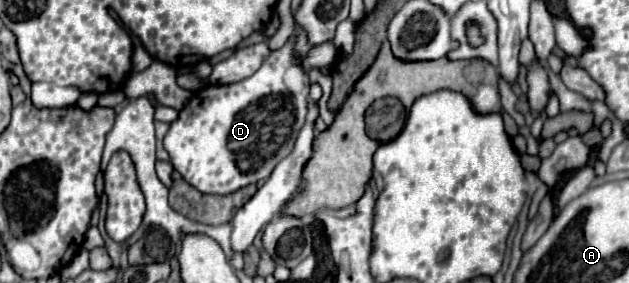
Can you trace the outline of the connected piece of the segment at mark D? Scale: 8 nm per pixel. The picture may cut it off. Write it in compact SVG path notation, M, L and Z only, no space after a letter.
M286 43L284 47L272 51L272 55L262 63L262 67L260 67L254 75L250 75L248 79L242 79L242 81L232 83L232 85L208 85L208 87L204 87L204 89L200 89L200 91L196 91L196 93L192 95L192 99L188 101L188 105L178 113L178 119L170 123L170 131L168 131L166 137L164 137L164 149L166 149L168 155L170 155L170 163L172 163L174 169L184 177L184 181L188 181L192 187L196 187L196 189L202 191L202 193L230 195L230 193L234 193L234 191L238 191L238 189L242 189L242 187L246 187L246 185L250 185L250 183L262 183L264 179L270 177L272 169L274 169L286 155L290 155L290 151L294 151L294 143L296 143L296 139L298 139L298 133L300 133L300 129L302 129L304 123L306 123L306 115L292 113L292 109L294 109L294 111L304 111L304 109L306 109L306 95L308 95L306 87L302 87L300 93L292 93L292 91L288 89L288 85L284 83L284 75L286 75L286 71L288 71L288 67L298 65L298 63L300 63L300 61L294 57L294 45L292 45L292 43Z

